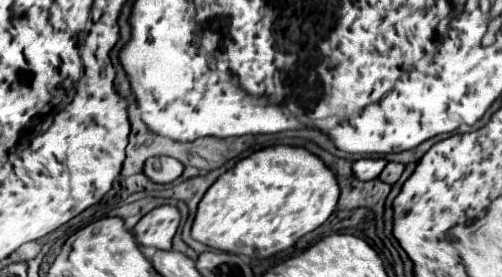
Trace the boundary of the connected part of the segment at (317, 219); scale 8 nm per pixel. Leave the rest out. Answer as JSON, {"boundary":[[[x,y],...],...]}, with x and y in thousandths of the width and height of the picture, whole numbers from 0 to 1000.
{"boundary":[[[536,527],[440,628],[396,729],[380,852],[428,903],[536,931],[635,823],[667,758],[675,671],[651,592],[592,527]]]}

